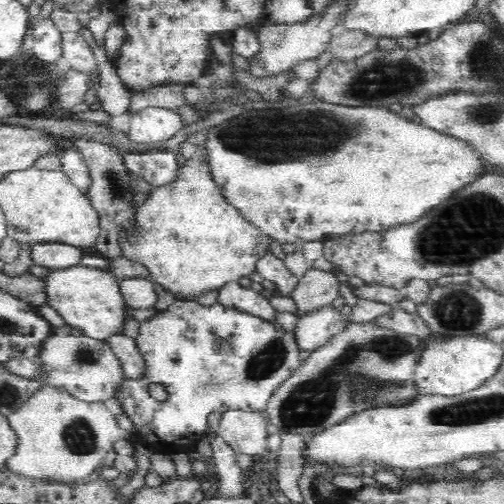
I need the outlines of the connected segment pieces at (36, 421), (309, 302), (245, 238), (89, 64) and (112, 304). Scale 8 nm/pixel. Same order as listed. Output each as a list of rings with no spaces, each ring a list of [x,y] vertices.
[[[48,384],[42,386],[33,396],[23,403],[18,411],[10,413],[9,423],[17,432],[19,445],[15,455],[7,462],[7,467],[16,474],[37,480],[61,482],[66,484],[81,484],[96,472],[98,466],[104,464],[108,452],[114,450],[114,443],[130,440],[135,431],[120,428],[116,418],[103,403],[86,403],[76,399],[68,390]]]
[[[308,269],[299,278],[296,288],[290,296],[297,305],[297,315],[316,310],[324,305],[330,305],[340,295],[340,280],[332,270]]]
[[[202,148],[198,152],[194,153],[191,158],[186,159],[184,164],[176,168],[176,176],[172,182],[164,184],[164,186],[151,188],[148,198],[145,200],[144,204],[135,211],[137,217],[137,223],[139,228],[141,228],[142,236],[135,240],[135,245],[132,243],[122,243],[121,251],[123,256],[134,260],[136,262],[141,262],[146,268],[151,270],[153,280],[158,284],[161,284],[164,289],[172,292],[176,297],[181,297],[182,299],[192,299],[196,294],[202,294],[206,290],[219,289],[232,280],[238,280],[242,276],[250,276],[258,267],[258,262],[263,259],[269,252],[269,244],[273,241],[269,236],[266,236],[255,224],[252,224],[246,217],[236,208],[233,204],[230,204],[226,198],[224,198],[222,189],[219,184],[213,179],[212,167],[210,163],[207,162],[207,153]]]
[[[76,30],[62,33],[63,56],[74,70],[90,73],[96,69],[96,61],[84,36]]]
[[[84,264],[72,268],[50,270],[45,278],[49,305],[63,317],[66,324],[79,328],[83,336],[107,341],[112,336],[124,336],[124,324],[132,309],[124,298],[121,279],[110,271]]]

